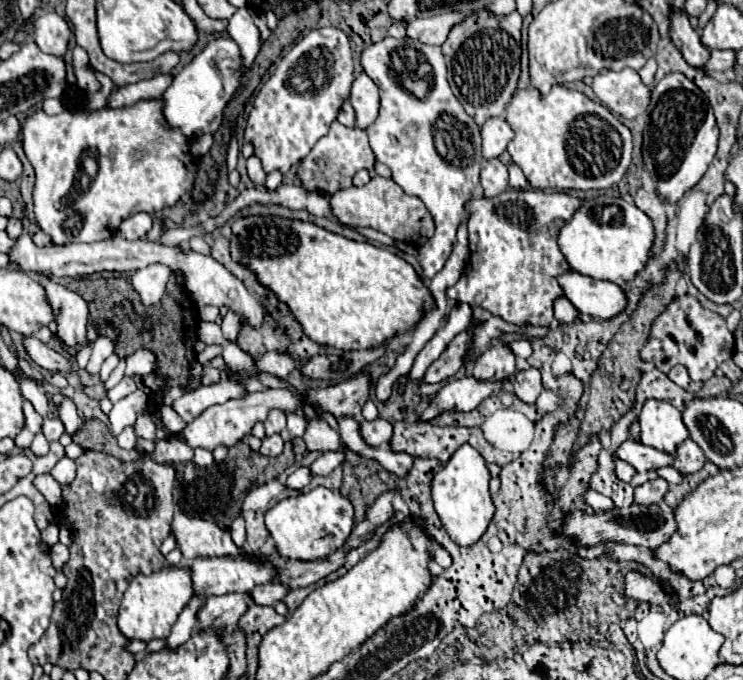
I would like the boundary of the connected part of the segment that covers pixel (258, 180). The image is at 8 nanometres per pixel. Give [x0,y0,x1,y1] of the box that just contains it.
[247,156,267,186]

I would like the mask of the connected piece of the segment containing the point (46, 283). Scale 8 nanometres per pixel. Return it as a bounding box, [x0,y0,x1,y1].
[39,274,89,348]

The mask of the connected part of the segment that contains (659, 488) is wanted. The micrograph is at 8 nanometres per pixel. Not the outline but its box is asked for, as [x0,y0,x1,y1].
[635,478,667,506]

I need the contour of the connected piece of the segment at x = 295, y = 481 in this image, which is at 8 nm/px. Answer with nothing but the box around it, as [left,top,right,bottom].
[287,466,311,490]

